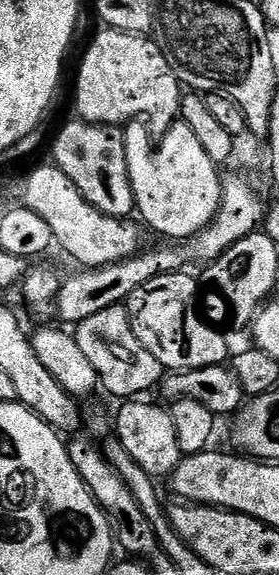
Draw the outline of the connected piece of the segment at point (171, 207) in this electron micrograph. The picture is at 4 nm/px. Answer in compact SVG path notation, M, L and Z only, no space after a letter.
M136 118L122 129L127 147L129 178L133 182L135 207L143 215L142 223L148 229L167 236L168 241L182 242L196 236L201 229L211 224L223 201L223 180L220 169L205 154L205 146L197 142L197 134L182 122L172 123L162 133L159 148L151 141L152 133L142 119Z

